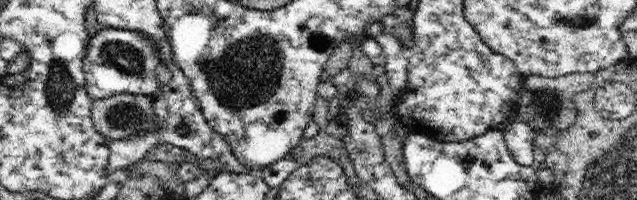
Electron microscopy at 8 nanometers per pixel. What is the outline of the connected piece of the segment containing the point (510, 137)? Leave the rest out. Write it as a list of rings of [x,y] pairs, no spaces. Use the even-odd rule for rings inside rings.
[[[516,121],[504,129],[504,140],[509,148],[511,157],[519,165],[533,164],[533,146],[535,132],[529,123]]]

